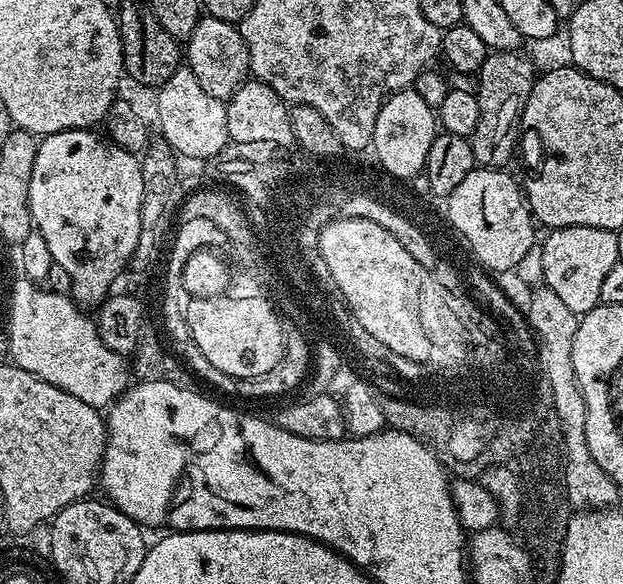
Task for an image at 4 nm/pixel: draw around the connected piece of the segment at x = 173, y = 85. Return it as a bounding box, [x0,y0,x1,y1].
[157,66,228,162]

